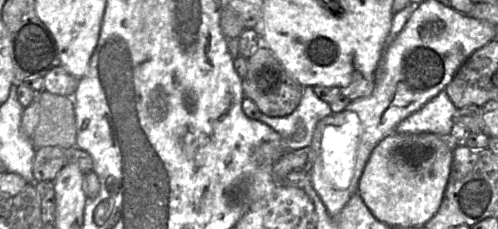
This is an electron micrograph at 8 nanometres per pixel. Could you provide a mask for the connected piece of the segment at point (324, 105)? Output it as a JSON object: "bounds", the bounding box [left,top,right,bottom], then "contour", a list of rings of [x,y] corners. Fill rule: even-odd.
{"bounds":[258,86,332,151],"contour":[[[306,86],[298,106],[292,113],[282,117],[273,117],[262,113],[258,120],[270,126],[281,137],[287,138],[288,151],[294,151],[308,146],[310,147],[317,123],[331,113],[332,110],[329,103],[321,100],[315,94],[312,86]]]}

